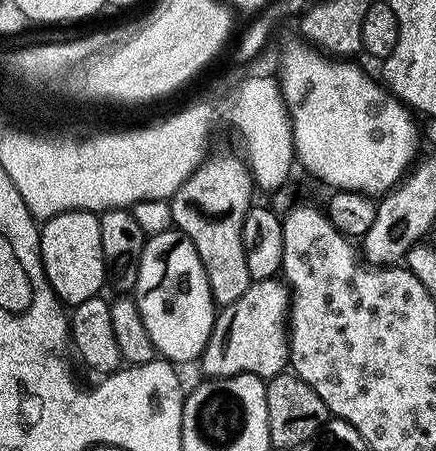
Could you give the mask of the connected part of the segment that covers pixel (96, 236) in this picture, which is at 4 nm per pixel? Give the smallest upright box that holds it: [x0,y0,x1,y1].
[40,212,107,305]

